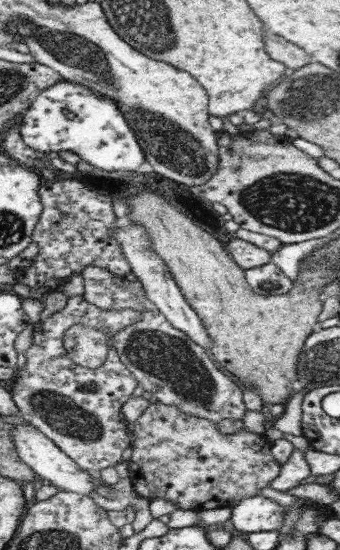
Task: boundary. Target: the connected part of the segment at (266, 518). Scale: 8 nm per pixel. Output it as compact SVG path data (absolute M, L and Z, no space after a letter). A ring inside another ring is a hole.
M255 494L253 497L240 499L231 507L227 524L232 531L243 534L277 530L283 525L285 512L275 501Z

